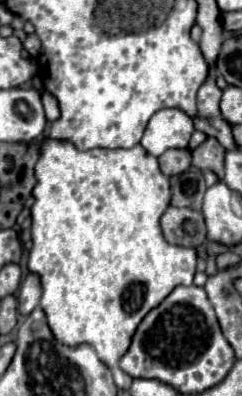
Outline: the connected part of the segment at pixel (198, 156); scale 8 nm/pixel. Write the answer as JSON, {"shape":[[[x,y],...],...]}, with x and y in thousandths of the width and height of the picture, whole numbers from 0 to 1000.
{"shape":[[[864,346],[831,371],[789,381],[798,422],[847,432],[872,427],[905,452],[930,442],[930,376],[897,361],[888,346]]]}

